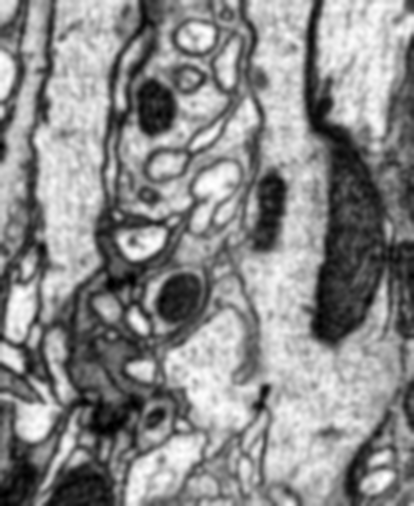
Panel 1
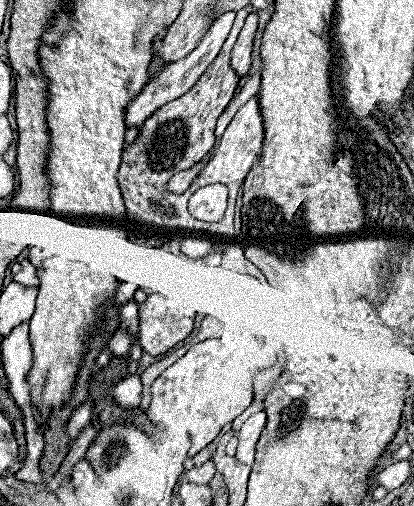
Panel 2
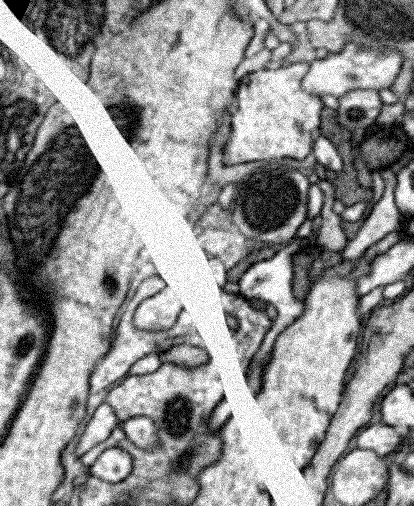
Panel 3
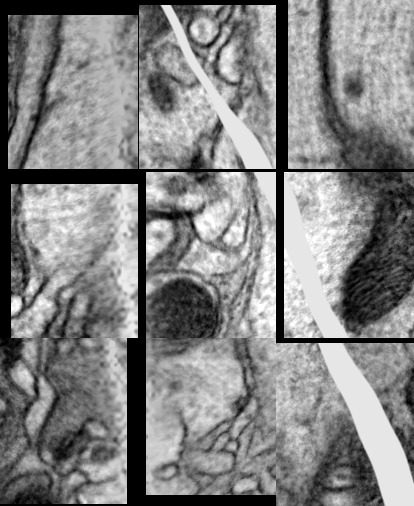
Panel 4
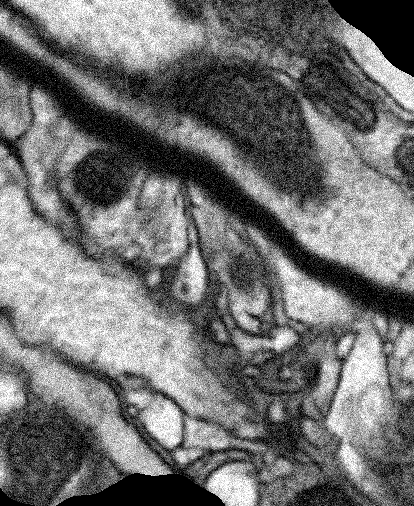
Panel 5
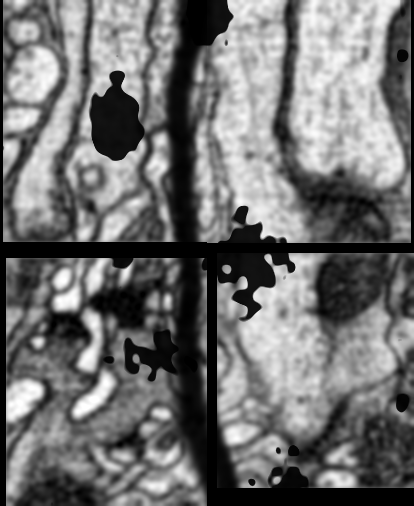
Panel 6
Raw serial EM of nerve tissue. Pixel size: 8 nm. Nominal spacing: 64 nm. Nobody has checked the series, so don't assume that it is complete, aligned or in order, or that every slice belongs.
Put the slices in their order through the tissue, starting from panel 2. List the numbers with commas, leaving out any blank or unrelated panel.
2, 5, 1, 3, 4, 6

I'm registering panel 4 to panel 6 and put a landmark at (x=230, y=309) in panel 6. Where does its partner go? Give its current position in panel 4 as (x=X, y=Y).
(x=239, y=337)

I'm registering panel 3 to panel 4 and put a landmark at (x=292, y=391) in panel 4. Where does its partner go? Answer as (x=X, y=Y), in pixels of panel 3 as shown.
(x=185, y=80)

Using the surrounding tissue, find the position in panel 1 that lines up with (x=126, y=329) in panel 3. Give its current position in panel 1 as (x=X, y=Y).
(x=237, y=162)

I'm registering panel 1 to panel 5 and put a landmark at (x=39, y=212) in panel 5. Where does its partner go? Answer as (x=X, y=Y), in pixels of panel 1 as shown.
(x=116, y=75)

